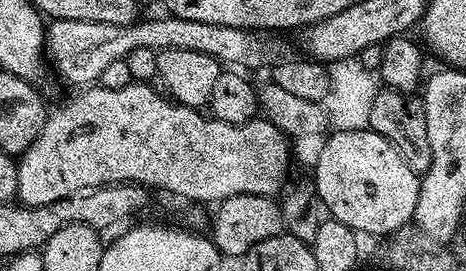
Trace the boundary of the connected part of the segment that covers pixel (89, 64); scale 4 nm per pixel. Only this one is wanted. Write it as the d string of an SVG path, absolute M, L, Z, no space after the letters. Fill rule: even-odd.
M173 16L139 20L132 26L93 22L92 20L53 19L46 26L46 49L49 65L64 81L74 88L86 88L97 83L109 66L119 65L137 50L191 50L212 56L219 64L229 64L247 71L261 66L273 68L289 59L292 51L281 42L281 37L270 32L228 28L224 24L204 24L200 20L184 20Z

